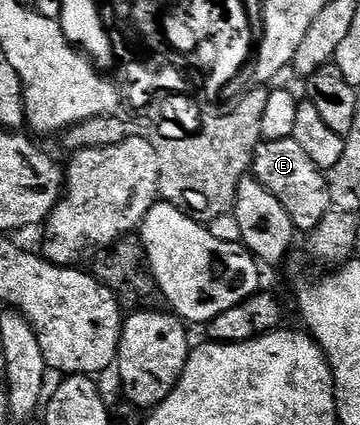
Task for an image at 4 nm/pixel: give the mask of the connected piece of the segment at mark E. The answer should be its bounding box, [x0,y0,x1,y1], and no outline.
[252,137,332,234]

